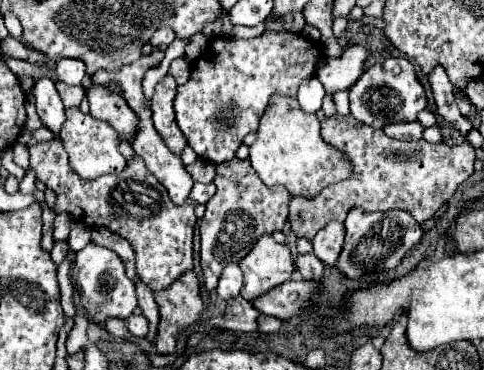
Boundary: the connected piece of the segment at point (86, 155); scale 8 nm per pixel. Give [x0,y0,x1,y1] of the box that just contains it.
[61,108,127,180]

